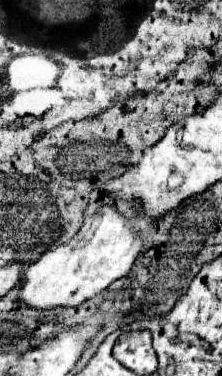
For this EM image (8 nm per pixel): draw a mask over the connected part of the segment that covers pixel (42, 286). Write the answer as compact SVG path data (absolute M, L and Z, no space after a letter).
M102 206L96 214L88 216L82 230L68 244L60 244L50 252L44 252L36 262L32 262L22 280L18 292L18 302L28 308L48 310L58 306L80 306L82 302L94 298L114 280L126 276L142 248L142 240L134 234L128 222L108 206Z

